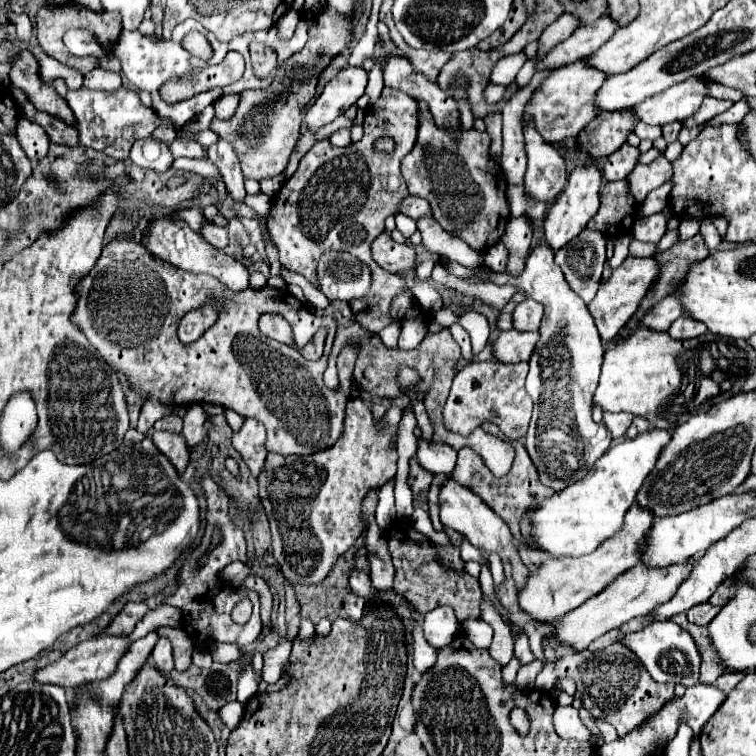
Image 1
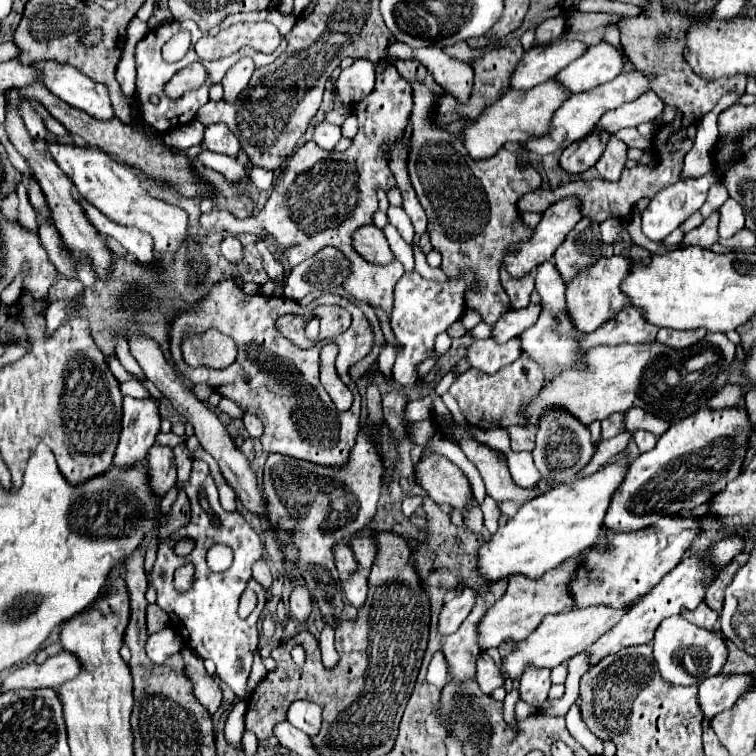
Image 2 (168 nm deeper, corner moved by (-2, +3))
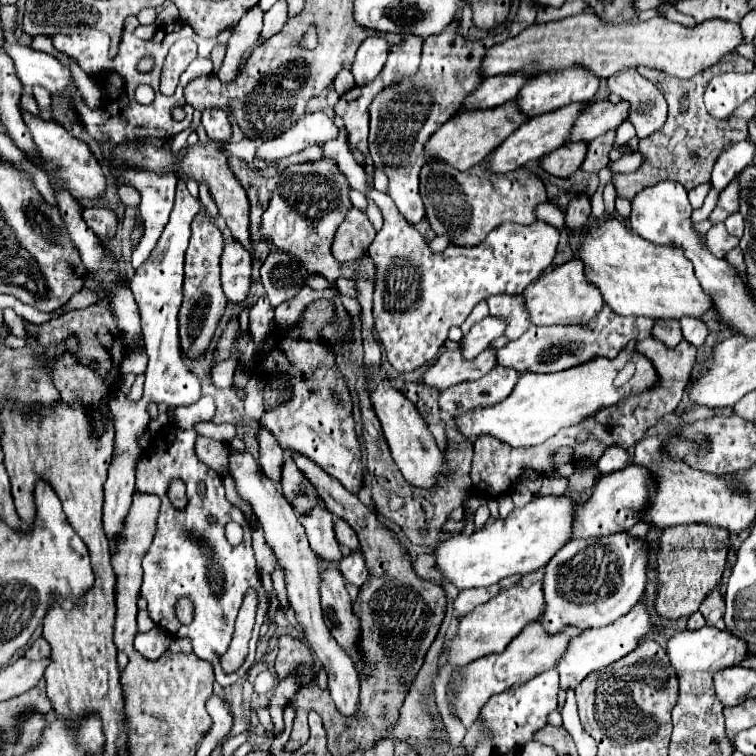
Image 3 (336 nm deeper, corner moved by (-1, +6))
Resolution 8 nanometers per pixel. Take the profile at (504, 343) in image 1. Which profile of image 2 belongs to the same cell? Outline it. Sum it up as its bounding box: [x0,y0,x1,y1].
[464,338,522,374]

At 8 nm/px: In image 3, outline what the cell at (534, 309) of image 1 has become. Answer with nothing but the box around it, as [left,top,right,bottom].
[461,317,507,359]

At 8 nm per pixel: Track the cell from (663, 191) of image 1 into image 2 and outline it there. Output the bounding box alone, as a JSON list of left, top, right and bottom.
[682,93,741,178]

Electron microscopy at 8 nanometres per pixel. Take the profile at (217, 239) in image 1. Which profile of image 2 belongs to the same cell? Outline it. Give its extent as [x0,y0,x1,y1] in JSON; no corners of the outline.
[222,236,244,264]

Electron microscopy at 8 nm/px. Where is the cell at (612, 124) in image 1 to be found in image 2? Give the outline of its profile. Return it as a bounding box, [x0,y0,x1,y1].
[560,132,610,174]

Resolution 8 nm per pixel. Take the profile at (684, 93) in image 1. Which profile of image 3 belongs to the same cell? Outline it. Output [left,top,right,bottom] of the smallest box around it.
[571,101,629,141]

